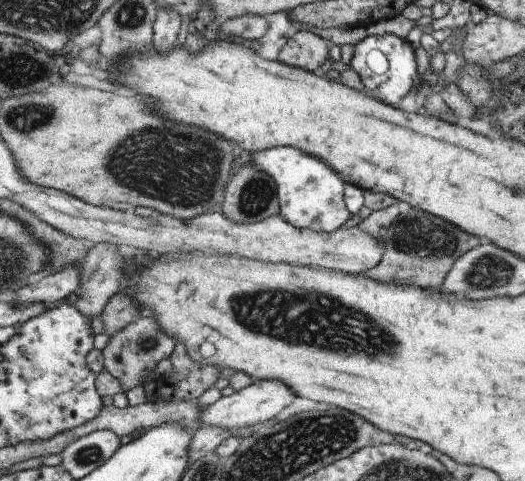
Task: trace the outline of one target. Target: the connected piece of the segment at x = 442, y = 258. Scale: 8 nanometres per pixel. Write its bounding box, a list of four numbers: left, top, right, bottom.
[361,208,479,289]

